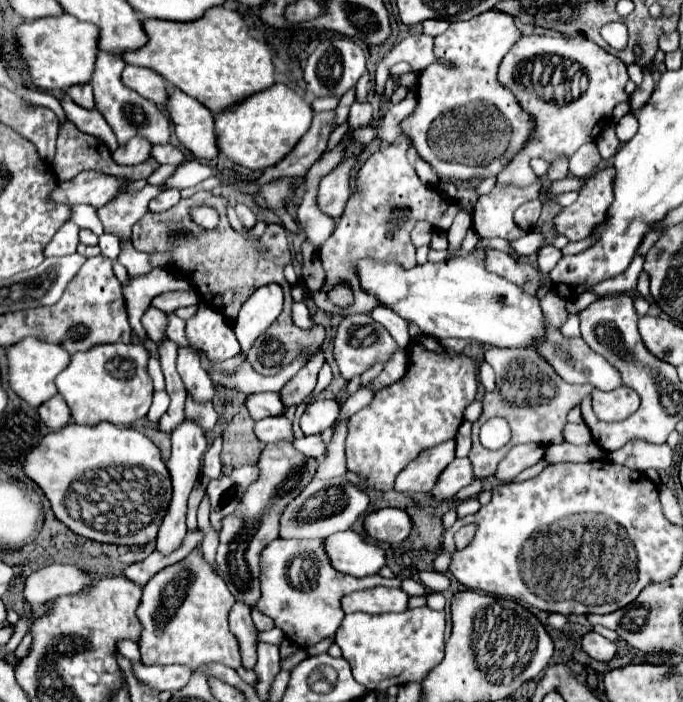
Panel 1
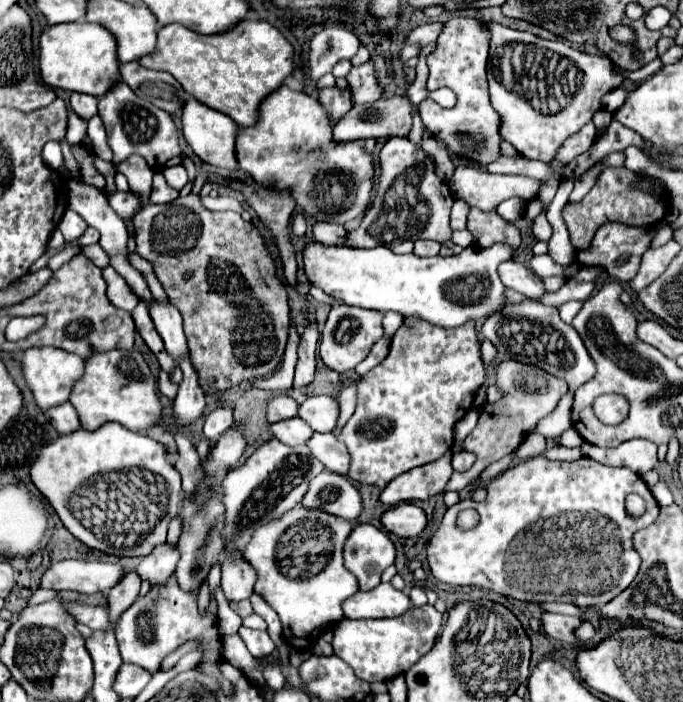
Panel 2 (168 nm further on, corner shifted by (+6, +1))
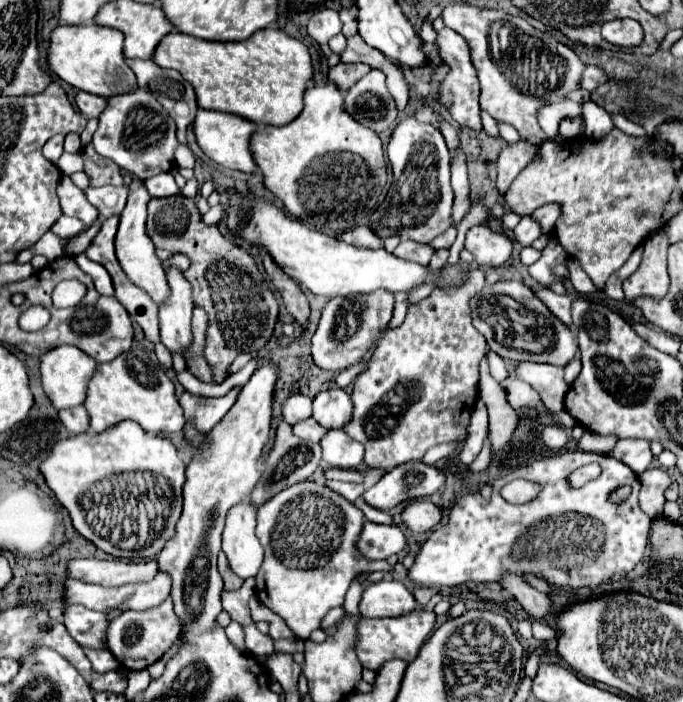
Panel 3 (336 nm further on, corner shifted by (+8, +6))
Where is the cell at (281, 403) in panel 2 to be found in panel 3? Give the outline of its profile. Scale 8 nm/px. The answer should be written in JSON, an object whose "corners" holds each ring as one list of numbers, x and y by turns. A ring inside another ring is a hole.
{"corners":[[293,394,285,400,283,404,283,418,289,422,289,424,297,424,297,422,303,422,307,420,313,410,311,410,311,398,307,396,301,396,301,394]]}

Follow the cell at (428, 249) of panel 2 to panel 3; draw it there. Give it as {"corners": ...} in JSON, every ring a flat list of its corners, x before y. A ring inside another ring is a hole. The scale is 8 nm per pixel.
{"corners":[[403,240,393,254,401,260,409,260,409,262,417,262,417,264,429,264,433,250,427,244,419,244,413,240]]}

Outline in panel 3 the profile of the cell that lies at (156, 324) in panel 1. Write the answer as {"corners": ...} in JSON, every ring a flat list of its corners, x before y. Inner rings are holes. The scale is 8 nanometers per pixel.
{"corners":[[83,254,83,256,77,256,75,262,79,264,79,268,81,268,85,274,89,274,89,276,93,278,95,288,97,288,99,294,105,294,105,296,111,296,111,294,113,294,113,282,111,282,107,270,105,270,101,264,91,262,85,254]]}

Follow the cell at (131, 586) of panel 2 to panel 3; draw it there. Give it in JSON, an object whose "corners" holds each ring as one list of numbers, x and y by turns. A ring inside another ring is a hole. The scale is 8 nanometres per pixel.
{"corners":[[67,604,63,608,63,624,75,642,87,648,103,650,103,640,107,634,107,616,93,610,79,610,77,604]]}

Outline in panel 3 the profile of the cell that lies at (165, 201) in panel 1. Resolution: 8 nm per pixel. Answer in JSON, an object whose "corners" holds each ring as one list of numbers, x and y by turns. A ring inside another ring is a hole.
{"corners":[[173,174,153,176,151,180,145,182,145,188,147,188,147,192,153,198,163,198,163,196,175,196,175,194,179,194,179,188,177,188,177,184,173,180]]}

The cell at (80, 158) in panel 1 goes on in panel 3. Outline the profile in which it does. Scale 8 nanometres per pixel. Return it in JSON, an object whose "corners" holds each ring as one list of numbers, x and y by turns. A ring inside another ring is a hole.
{"corners":[[85,146,81,150,81,156,83,156,83,164,85,164,85,174,89,176,91,180,91,186,121,186,123,184,123,176,121,176,121,168,109,160,109,158,103,158,99,156,93,146]]}

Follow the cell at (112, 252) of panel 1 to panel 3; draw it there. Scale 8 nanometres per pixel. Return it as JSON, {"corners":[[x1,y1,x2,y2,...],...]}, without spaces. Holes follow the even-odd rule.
{"corners":[[63,176,63,178,59,180,57,196,59,196,59,200,61,200,61,210,63,210,63,214,75,216,75,218,83,220,85,228,95,222,97,208,87,202,83,190,79,190,79,188,71,182,69,176]]}

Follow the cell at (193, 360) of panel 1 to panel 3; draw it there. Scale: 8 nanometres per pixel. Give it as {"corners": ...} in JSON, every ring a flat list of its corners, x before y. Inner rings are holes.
{"corners":[[133,180,129,186,129,200,125,210,121,212,121,222,119,222,119,230,115,236,115,252,117,252,117,260,123,268,123,272,137,284,141,286,155,302,163,302,169,296,169,288,167,288,167,280,165,280,165,272,161,266,161,260,155,252,155,246,151,242,151,238,145,232,145,216,147,216,147,200,151,200,151,196,147,194,147,190,143,188,141,180]]}

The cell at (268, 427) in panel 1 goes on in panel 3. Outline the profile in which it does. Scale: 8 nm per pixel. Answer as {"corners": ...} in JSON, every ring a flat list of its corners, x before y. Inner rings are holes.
{"corners":[[307,418,307,420,299,422,299,424,295,424,293,428,295,428,295,434,299,434,299,436,311,440,311,442,319,442,329,432,327,428,323,428,321,424,317,424,315,418]]}

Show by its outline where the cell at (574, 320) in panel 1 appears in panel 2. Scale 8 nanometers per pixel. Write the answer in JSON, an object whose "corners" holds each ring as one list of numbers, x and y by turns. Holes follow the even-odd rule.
{"corners":[[567,301,567,303,563,303,563,305,559,307,561,319,571,325,571,321,573,321,573,317,579,313,579,309,581,309,581,301]]}

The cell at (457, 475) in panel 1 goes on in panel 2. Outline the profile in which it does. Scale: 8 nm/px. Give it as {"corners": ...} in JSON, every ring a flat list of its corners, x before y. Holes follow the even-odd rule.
{"corners":[[459,451,459,453,453,453,451,465,453,465,453,469,455,469,455,471,469,471,473,463,475,463,473,453,469,453,469,451]]}

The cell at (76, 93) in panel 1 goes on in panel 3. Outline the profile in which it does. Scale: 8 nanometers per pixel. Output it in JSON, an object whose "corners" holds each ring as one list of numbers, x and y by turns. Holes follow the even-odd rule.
{"corners":[[77,92,77,108,85,118,99,118,99,114,103,112,103,108,107,106,107,100,95,94,87,94,87,92]]}

